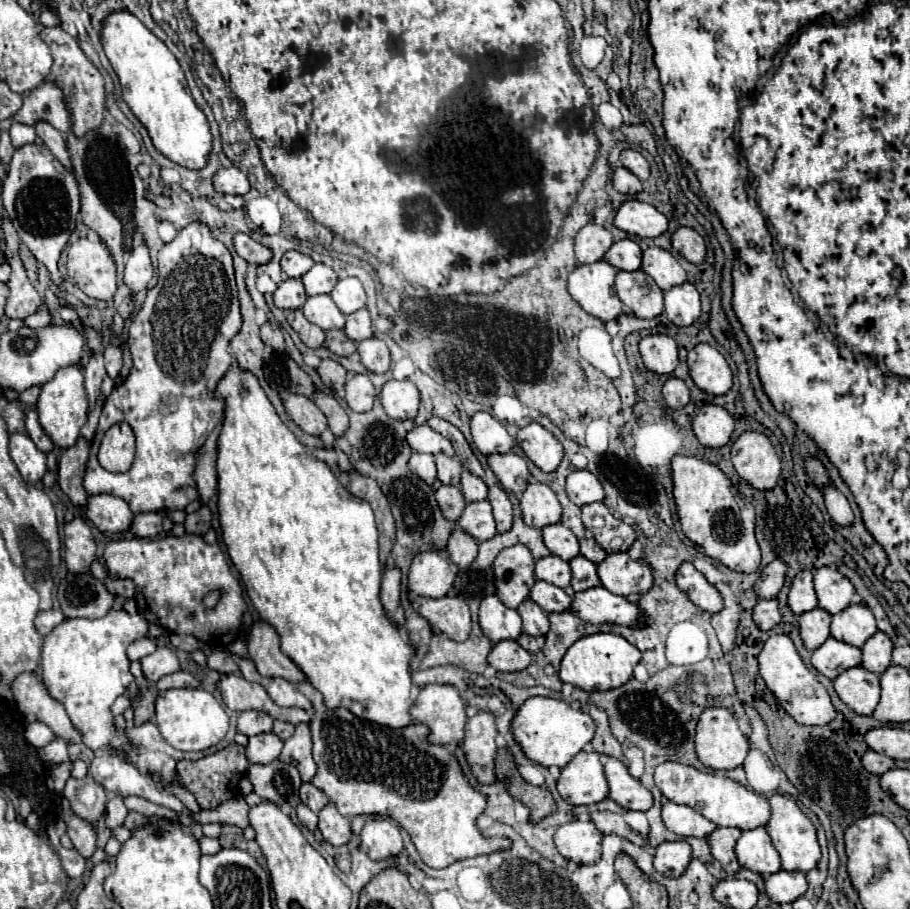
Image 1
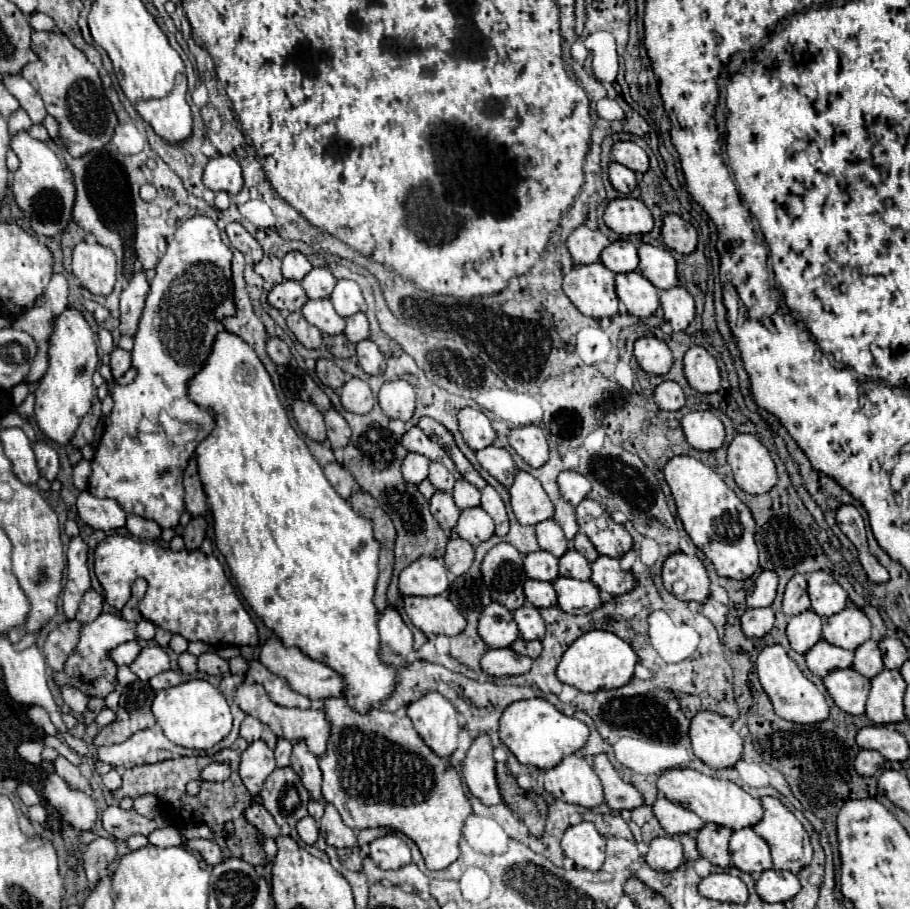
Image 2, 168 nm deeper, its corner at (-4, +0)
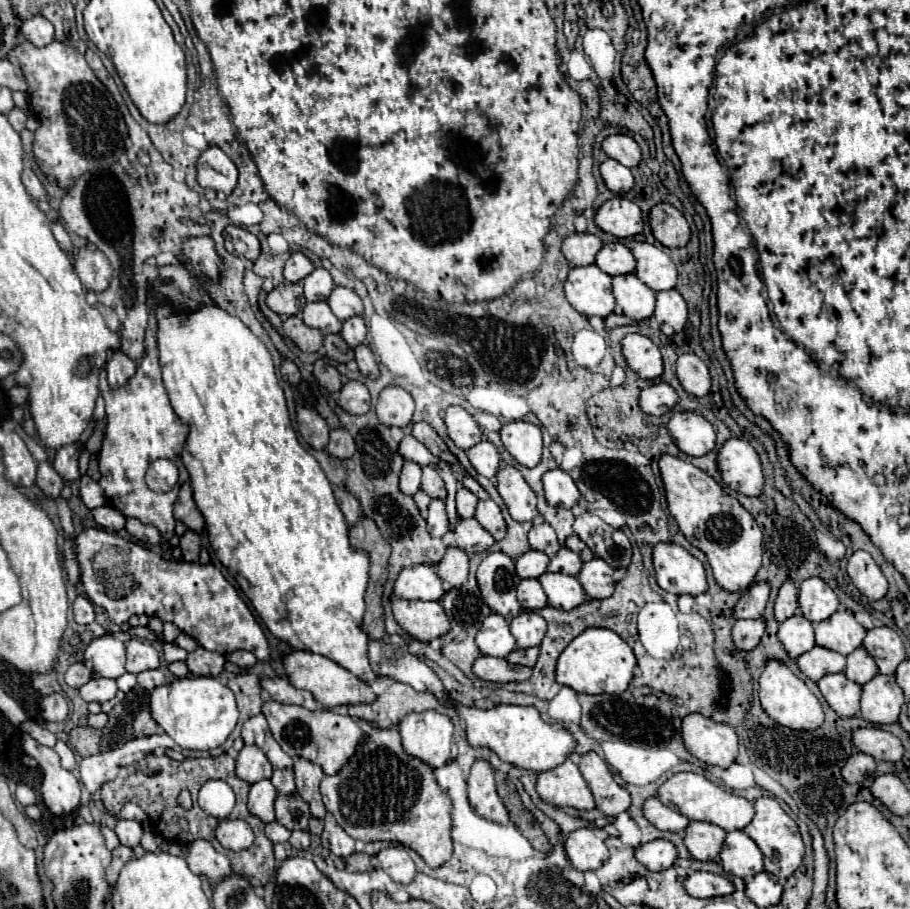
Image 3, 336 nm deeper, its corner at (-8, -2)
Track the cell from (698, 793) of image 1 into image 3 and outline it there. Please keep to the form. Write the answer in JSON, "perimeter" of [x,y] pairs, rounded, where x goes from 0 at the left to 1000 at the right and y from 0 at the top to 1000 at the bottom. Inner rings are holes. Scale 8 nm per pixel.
{"perimeter":[[[745,849],[745,851],[736,854],[725,865],[723,878],[732,887],[741,884],[745,889],[745,893],[752,895],[756,902],[774,902],[774,904],[791,909],[798,915],[802,915],[802,913],[815,913],[829,900],[829,887],[826,887],[826,882],[822,882],[815,876],[807,876],[807,873],[793,869],[789,862],[780,860],[776,854],[763,851],[763,849]]]}

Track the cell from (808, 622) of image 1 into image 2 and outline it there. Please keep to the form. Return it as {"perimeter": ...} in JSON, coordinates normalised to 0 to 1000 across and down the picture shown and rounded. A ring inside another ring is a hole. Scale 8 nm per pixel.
{"perimeter":[[[892,671],[870,678],[864,691],[864,700],[875,717],[886,719],[903,702],[903,680]]]}

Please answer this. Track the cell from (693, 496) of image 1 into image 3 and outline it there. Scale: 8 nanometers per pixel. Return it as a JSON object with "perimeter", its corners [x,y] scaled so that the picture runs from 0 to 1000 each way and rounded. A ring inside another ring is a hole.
{"perimeter":[[[727,499],[723,515],[732,539],[734,561],[754,594],[776,609],[785,638],[802,651],[822,649],[829,642],[837,616],[837,583],[824,563],[809,548],[800,546],[782,524],[758,508]]]}

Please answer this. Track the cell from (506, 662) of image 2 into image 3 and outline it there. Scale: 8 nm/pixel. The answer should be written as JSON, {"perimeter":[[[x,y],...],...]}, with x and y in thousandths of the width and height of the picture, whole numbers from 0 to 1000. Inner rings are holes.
{"perimeter":[[[527,722],[521,733],[519,733],[521,744],[525,744],[527,748],[536,748],[536,750],[576,750],[578,746],[582,746],[585,735],[578,733],[565,733],[558,730],[554,724],[543,724],[543,722]]]}

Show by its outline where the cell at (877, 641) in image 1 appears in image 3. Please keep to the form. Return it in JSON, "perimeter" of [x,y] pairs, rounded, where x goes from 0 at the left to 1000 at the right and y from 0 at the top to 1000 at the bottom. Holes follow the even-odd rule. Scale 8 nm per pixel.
{"perimeter":[[[945,711],[936,719],[932,719],[932,730],[930,730],[927,741],[936,750],[943,750],[947,755],[947,752],[956,750],[965,741],[965,733],[963,733],[960,724],[956,724],[956,719]]]}

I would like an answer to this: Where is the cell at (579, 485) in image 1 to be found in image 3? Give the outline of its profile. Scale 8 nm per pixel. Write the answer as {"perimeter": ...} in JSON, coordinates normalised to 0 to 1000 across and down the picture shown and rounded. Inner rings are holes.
{"perimeter":[[[615,515],[602,517],[596,524],[596,535],[598,535],[600,552],[604,552],[604,557],[629,559],[635,554],[637,541],[635,541],[631,528],[620,517],[615,517]]]}

